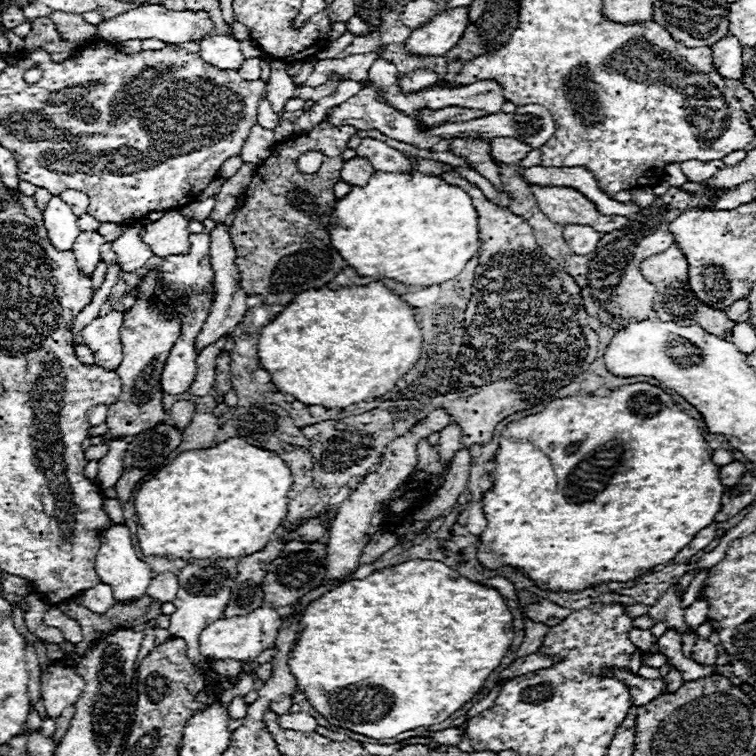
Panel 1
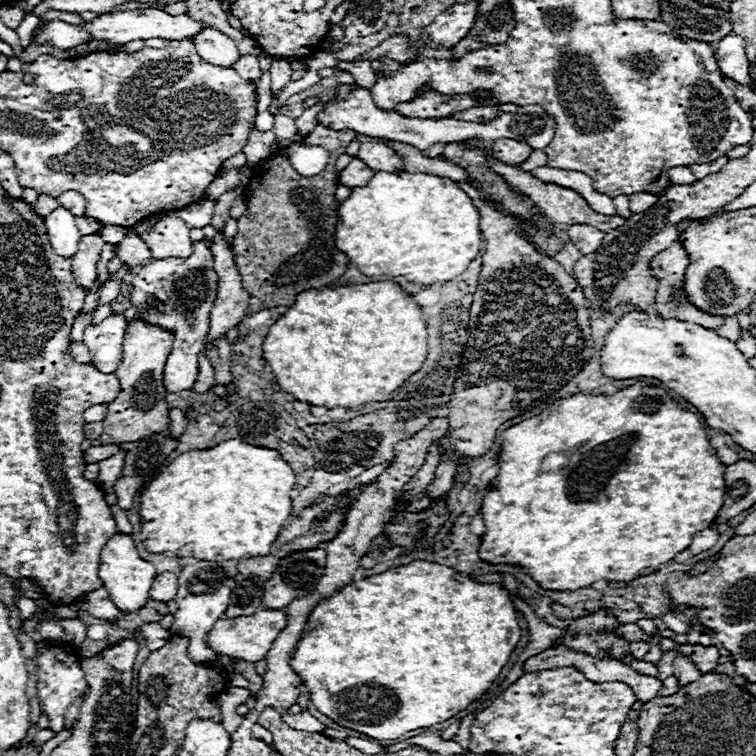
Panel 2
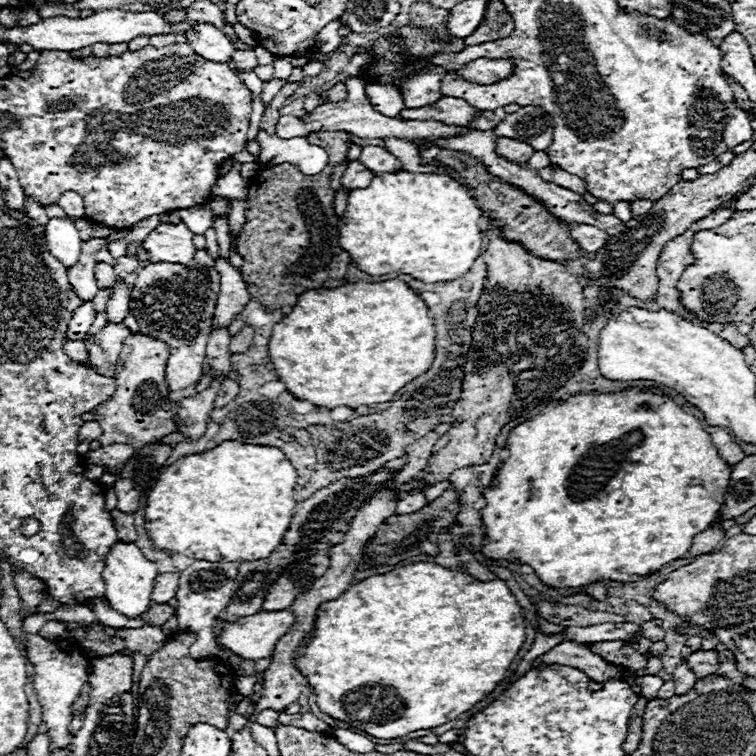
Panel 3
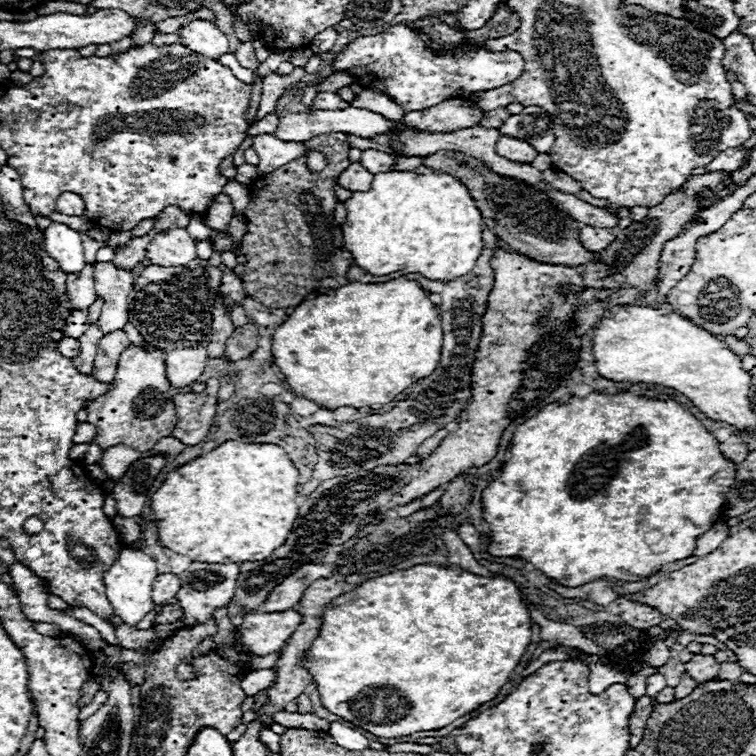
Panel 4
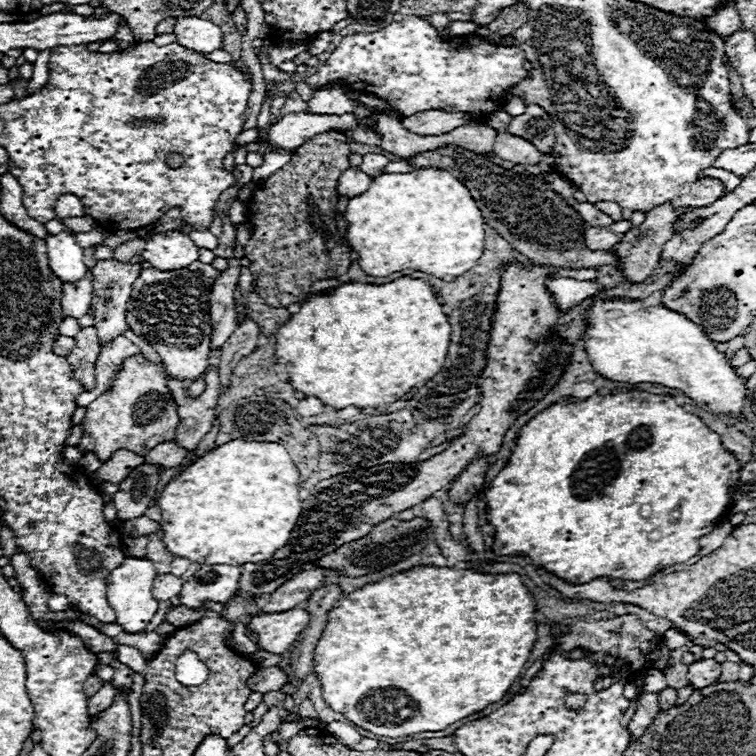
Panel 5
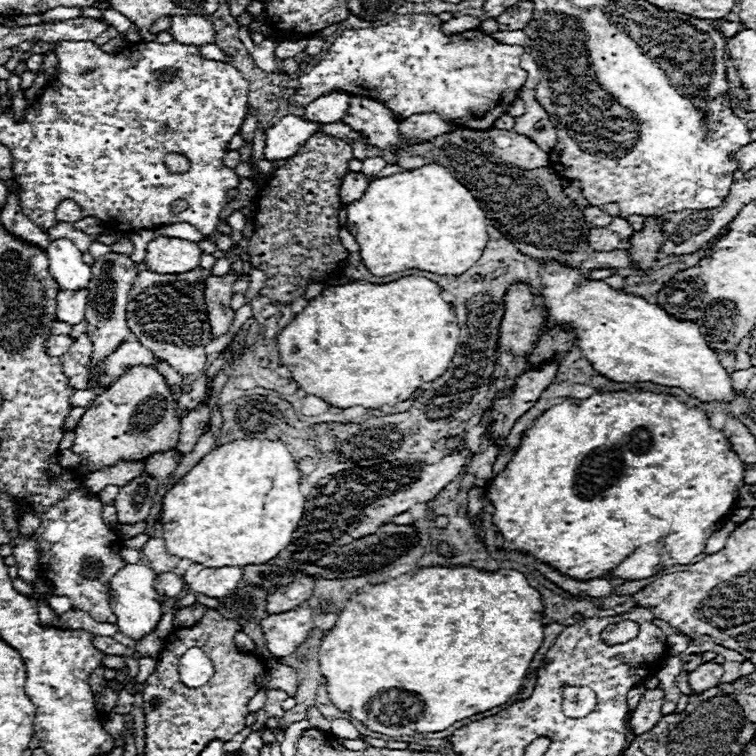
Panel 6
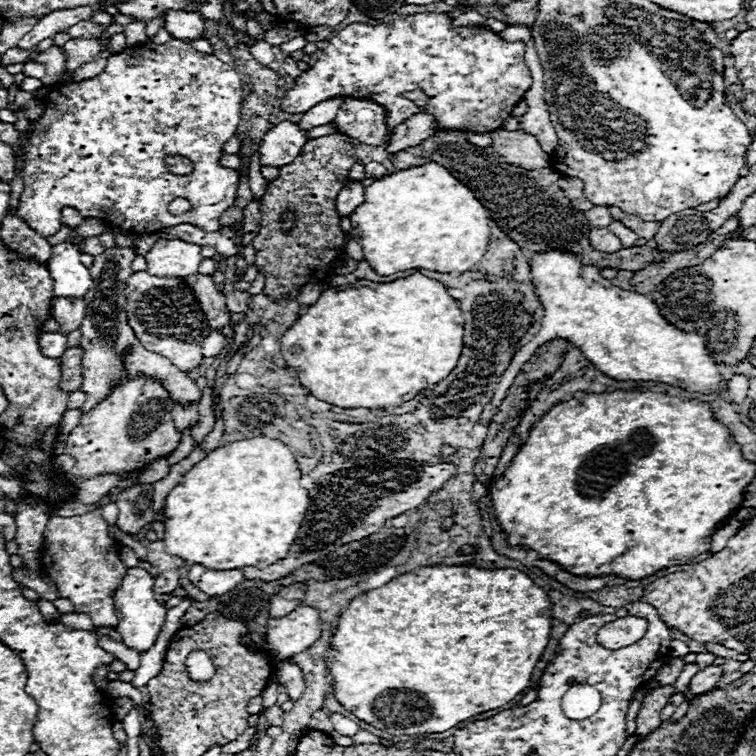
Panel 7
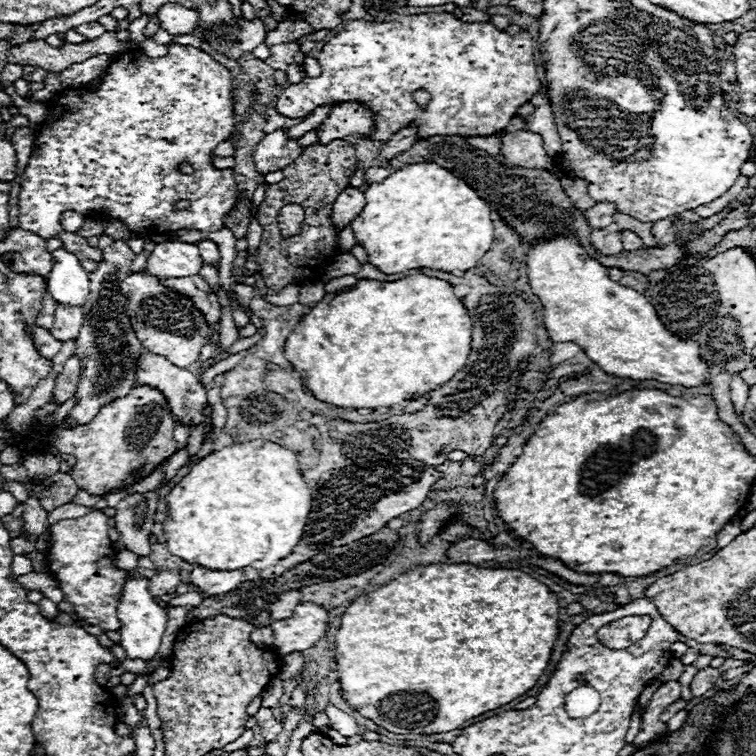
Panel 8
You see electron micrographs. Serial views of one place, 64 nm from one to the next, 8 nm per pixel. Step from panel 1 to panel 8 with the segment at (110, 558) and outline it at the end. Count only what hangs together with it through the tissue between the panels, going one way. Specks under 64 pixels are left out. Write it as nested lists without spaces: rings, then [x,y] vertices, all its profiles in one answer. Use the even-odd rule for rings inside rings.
[[[130,572],[126,582],[124,582],[124,590],[122,590],[122,600],[118,604],[118,618],[120,618],[120,646],[126,650],[126,654],[130,658],[140,658],[140,660],[150,660],[156,650],[160,648],[160,640],[168,622],[168,614],[166,608],[158,606],[154,602],[154,596],[150,596],[148,592],[150,580],[138,576],[136,572]]]

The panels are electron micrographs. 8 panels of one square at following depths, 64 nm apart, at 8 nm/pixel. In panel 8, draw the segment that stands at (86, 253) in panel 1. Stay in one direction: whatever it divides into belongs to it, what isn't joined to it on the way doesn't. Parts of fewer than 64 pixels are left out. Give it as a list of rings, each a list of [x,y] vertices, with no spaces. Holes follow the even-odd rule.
[[[58,304],[56,308],[56,322],[52,326],[52,334],[66,342],[70,338],[76,338],[80,328],[82,328],[82,322],[84,322],[84,308],[78,306],[78,308],[66,308],[64,304]]]

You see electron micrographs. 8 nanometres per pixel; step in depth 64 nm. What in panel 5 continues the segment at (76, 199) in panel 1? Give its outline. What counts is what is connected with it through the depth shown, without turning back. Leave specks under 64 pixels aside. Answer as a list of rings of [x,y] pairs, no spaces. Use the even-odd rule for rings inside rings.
[[[64,194],[56,200],[56,218],[76,218],[84,216],[84,206],[78,196]]]

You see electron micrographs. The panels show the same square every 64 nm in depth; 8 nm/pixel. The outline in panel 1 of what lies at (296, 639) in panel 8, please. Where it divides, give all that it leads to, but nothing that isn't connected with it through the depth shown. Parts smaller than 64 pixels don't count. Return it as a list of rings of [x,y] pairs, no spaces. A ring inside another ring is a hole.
[[[262,606],[246,616],[232,616],[232,618],[216,620],[214,624],[210,624],[202,630],[200,652],[202,652],[202,656],[206,656],[212,662],[228,660],[228,658],[240,660],[240,662],[256,660],[260,652],[272,648],[280,624],[282,624],[280,614],[276,612],[276,608],[270,608],[270,606]]]

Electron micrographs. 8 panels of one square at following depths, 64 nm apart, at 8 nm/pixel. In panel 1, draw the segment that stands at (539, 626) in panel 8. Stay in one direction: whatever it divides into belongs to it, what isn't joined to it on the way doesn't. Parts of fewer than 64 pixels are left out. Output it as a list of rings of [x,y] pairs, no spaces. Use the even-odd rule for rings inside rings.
[[[408,560],[402,564],[372,572],[364,580],[352,578],[348,582],[342,582],[334,590],[328,590],[324,596],[312,600],[302,612],[298,640],[294,644],[292,654],[288,656],[288,668],[292,676],[298,680],[298,690],[308,698],[312,708],[320,712],[332,726],[346,728],[356,734],[382,740],[382,738],[392,738],[406,730],[444,722],[450,714],[454,714],[458,708],[462,708],[468,700],[472,700],[478,694],[478,690],[484,686],[484,680],[490,676],[490,672],[500,664],[500,660],[508,652],[512,640],[514,640],[512,612],[506,606],[506,600],[498,590],[470,582],[468,578],[464,578],[462,574],[458,574],[456,570],[448,568],[446,564],[438,560]]]

